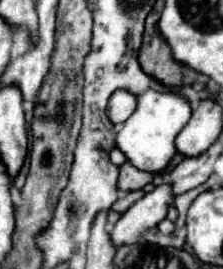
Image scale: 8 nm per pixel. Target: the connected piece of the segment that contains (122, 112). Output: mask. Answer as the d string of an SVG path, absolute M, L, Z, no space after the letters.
M118 89L116 93L112 93L110 101L108 101L108 117L114 125L124 123L136 109L136 95L126 91L126 89Z

